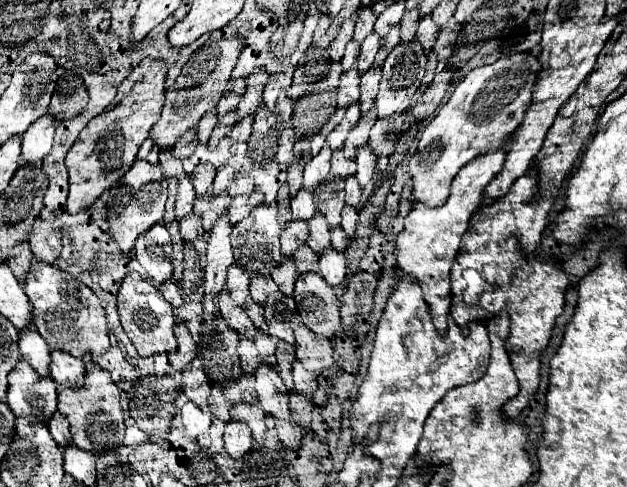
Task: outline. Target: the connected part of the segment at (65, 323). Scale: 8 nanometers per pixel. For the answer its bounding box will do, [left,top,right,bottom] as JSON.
[25,262,111,358]

